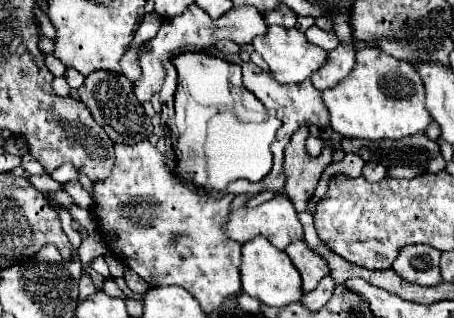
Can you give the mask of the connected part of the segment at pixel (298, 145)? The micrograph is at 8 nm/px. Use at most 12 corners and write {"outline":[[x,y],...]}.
{"outline":[[301,127],[285,149],[285,195],[297,211],[313,195],[333,147],[305,149]]}

